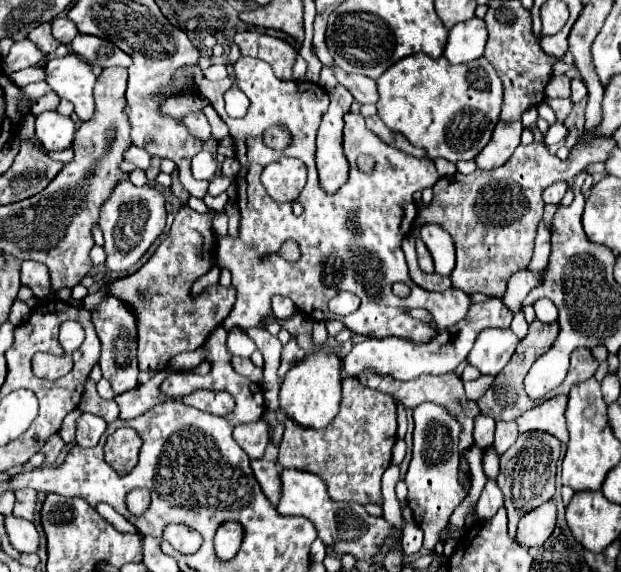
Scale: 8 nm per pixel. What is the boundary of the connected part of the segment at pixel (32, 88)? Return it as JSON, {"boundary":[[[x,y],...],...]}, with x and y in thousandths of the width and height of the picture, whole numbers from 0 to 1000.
{"boundary":[[[68,142],[68,145],[45,149],[45,152],[35,156],[35,159],[39,159],[39,166],[48,166],[48,173],[61,173],[61,170],[68,170],[68,166],[74,166],[74,163],[81,159],[81,149],[77,149],[74,142]]]}

